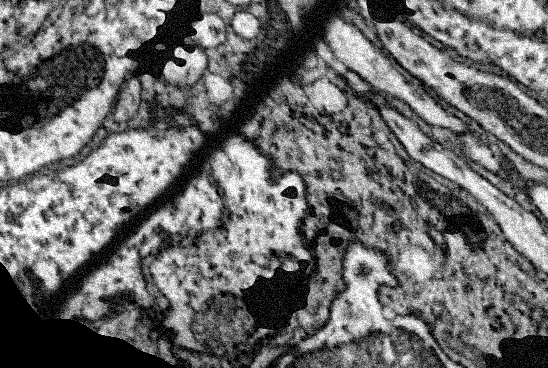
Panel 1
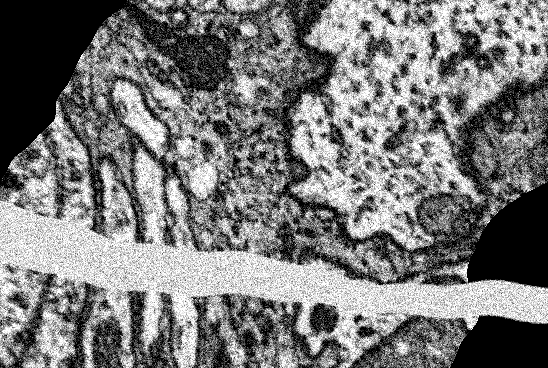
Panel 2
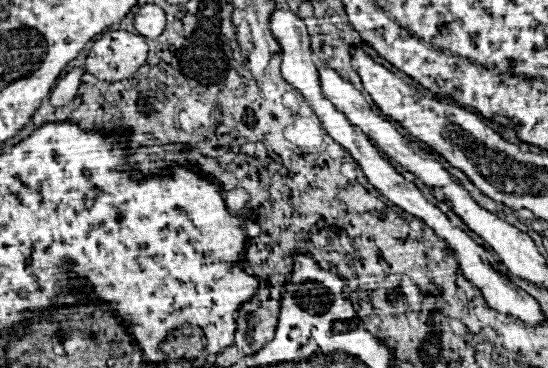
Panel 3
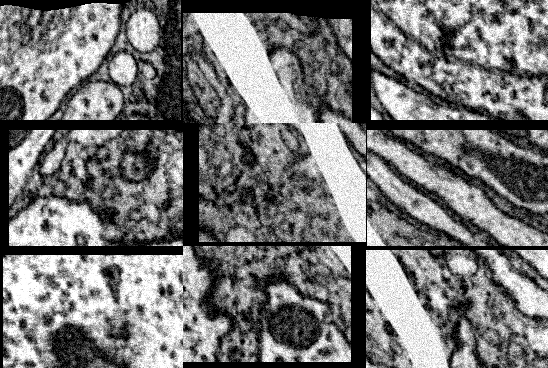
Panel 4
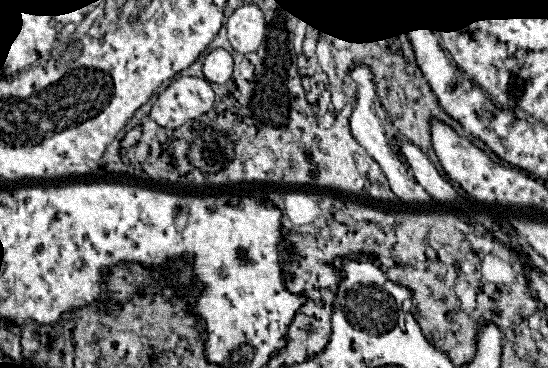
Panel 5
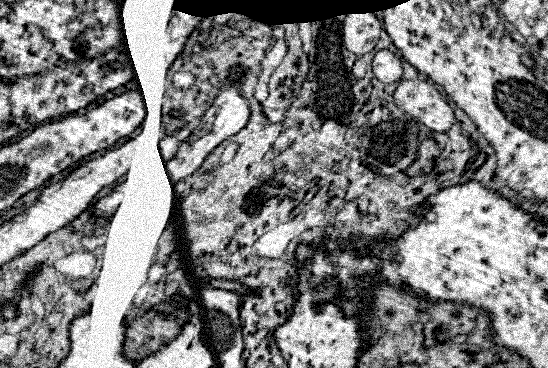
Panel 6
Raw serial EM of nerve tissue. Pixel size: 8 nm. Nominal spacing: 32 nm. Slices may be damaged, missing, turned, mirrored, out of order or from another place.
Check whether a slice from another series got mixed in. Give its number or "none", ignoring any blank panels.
none

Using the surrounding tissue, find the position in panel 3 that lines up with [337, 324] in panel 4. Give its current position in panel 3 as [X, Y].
[354, 301]

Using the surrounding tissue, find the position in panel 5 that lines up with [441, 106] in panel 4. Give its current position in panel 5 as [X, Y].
[495, 163]

